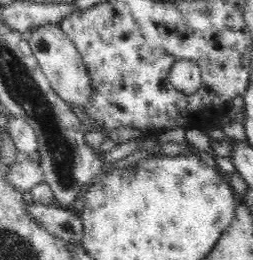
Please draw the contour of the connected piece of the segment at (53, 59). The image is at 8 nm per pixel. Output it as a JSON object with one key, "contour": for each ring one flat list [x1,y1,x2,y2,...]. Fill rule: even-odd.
{"contour":[[46,24,31,29,32,39,29,40,30,49,38,59,43,74,47,77,50,87,59,94,59,97,68,106,87,108,92,99,90,74,84,59,77,52,75,44,65,32,56,24]]}

